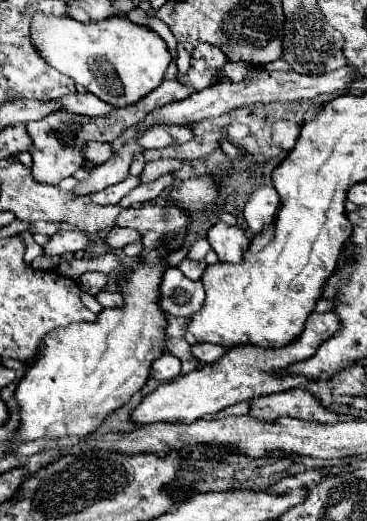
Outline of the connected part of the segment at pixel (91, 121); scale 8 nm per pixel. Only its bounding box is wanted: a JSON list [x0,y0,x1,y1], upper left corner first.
[27,81,195,185]

